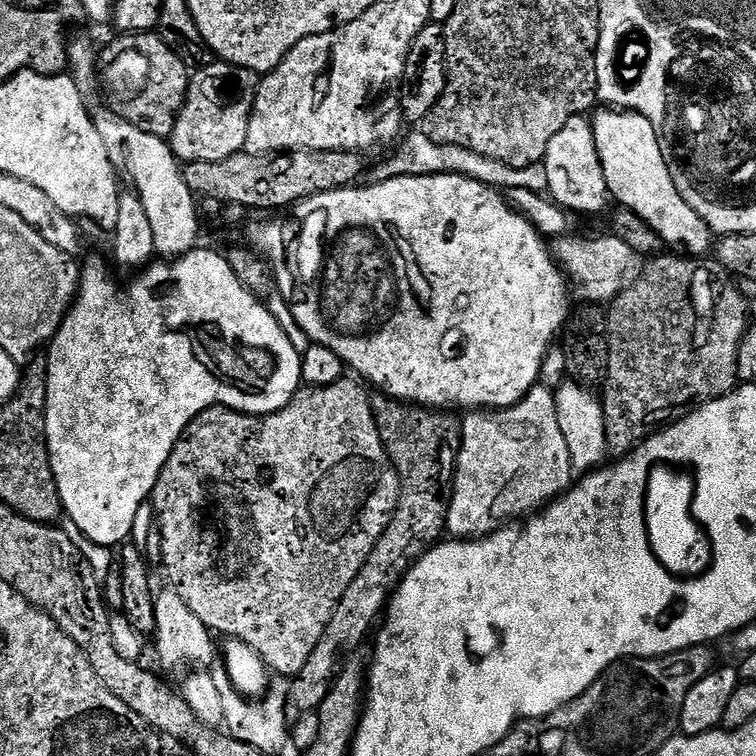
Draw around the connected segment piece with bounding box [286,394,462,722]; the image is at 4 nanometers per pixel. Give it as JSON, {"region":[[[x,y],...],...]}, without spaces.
{"region":[[[383,394],[373,395],[371,402],[382,446],[395,464],[400,479],[398,506],[370,558],[366,558],[362,570],[358,570],[358,578],[346,586],[346,594],[342,594],[338,606],[334,606],[334,614],[330,614],[330,622],[326,622],[318,646],[314,646],[314,654],[310,654],[310,662],[302,666],[297,676],[291,677],[286,698],[286,718],[290,722],[320,709],[326,694],[330,694],[336,683],[336,675],[349,657],[359,653],[356,651],[360,643],[367,638],[368,631],[370,636],[408,569],[418,563],[446,532],[452,483],[460,453],[461,421],[455,420],[451,411],[409,404]]]}

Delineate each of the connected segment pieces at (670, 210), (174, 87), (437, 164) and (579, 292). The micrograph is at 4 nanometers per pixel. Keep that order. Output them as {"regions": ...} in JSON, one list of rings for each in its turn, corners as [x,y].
{"regions":[[[[597,111],[590,123],[602,170],[606,174],[609,197],[619,207],[634,210],[634,214],[645,220],[673,253],[689,258],[707,257],[714,244],[714,233],[708,223],[680,197],[680,189],[675,186],[659,150],[654,127],[640,113],[602,111],[606,112]]],[[[156,32],[120,34],[115,38],[117,40],[98,56],[98,83],[104,87],[107,107],[139,130],[163,138],[171,137],[188,93],[189,65],[174,55],[170,46],[166,46],[166,42]]],[[[412,130],[412,133],[406,136],[407,134],[399,141],[400,146],[387,161],[384,160],[374,167],[371,165],[368,169],[365,169],[362,180],[366,186],[378,185],[395,177],[456,173],[459,176],[474,178],[483,184],[495,188],[500,187],[504,190],[509,188],[526,189],[534,190],[541,194],[547,191],[549,178],[542,162],[522,168],[508,167],[505,164],[500,165],[484,155],[474,154],[473,151],[466,150],[464,147],[454,146],[453,144],[436,144],[418,130]]],[[[574,234],[557,236],[551,241],[552,258],[560,266],[571,291],[580,302],[591,302],[596,306],[608,306],[616,295],[633,279],[638,268],[638,257],[622,238],[611,234],[600,236],[597,240],[582,240]]]]}

